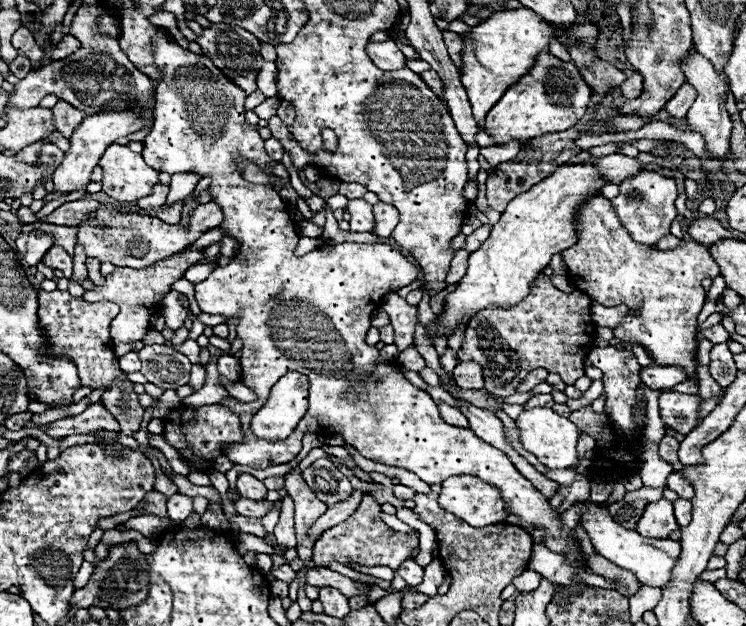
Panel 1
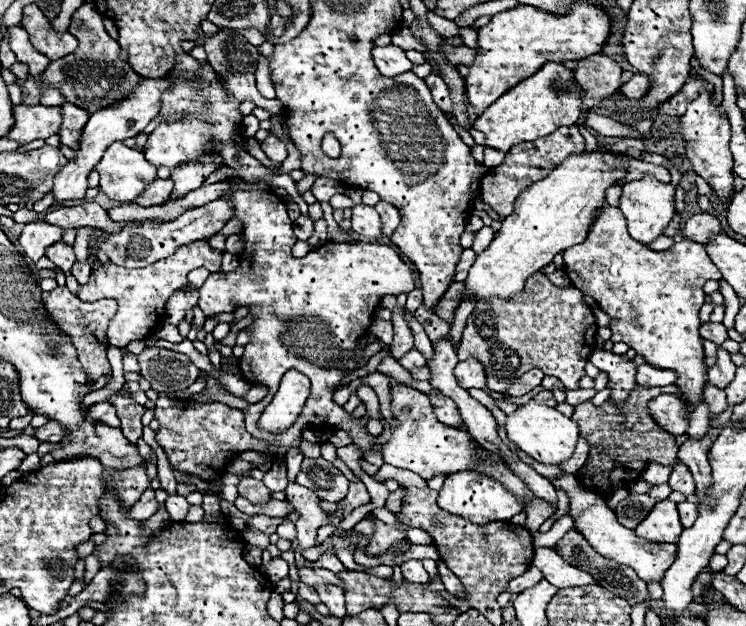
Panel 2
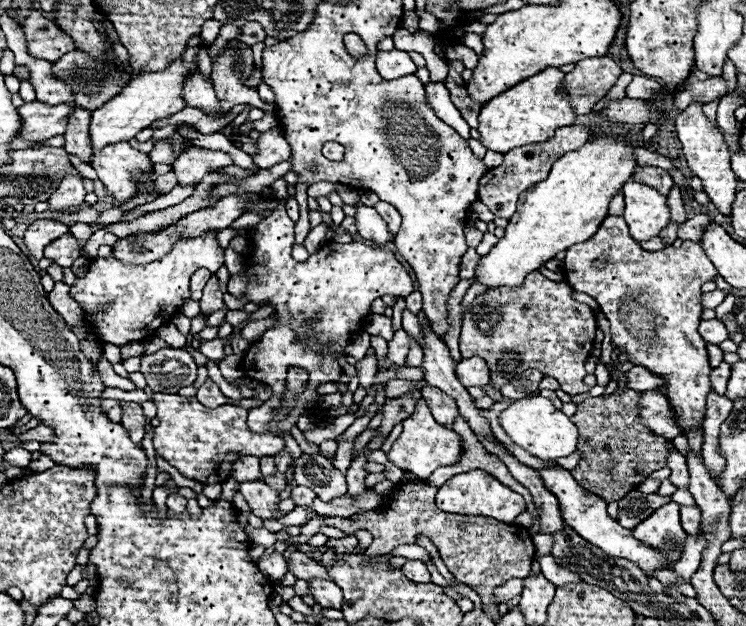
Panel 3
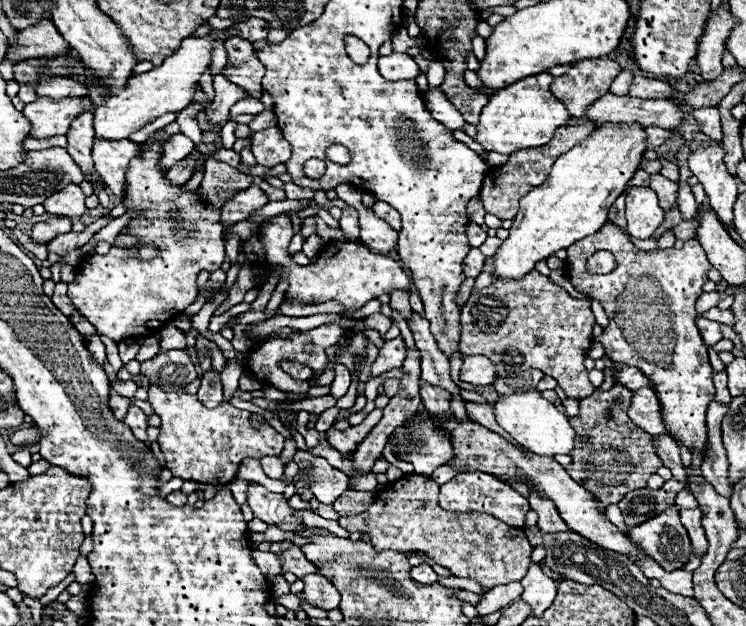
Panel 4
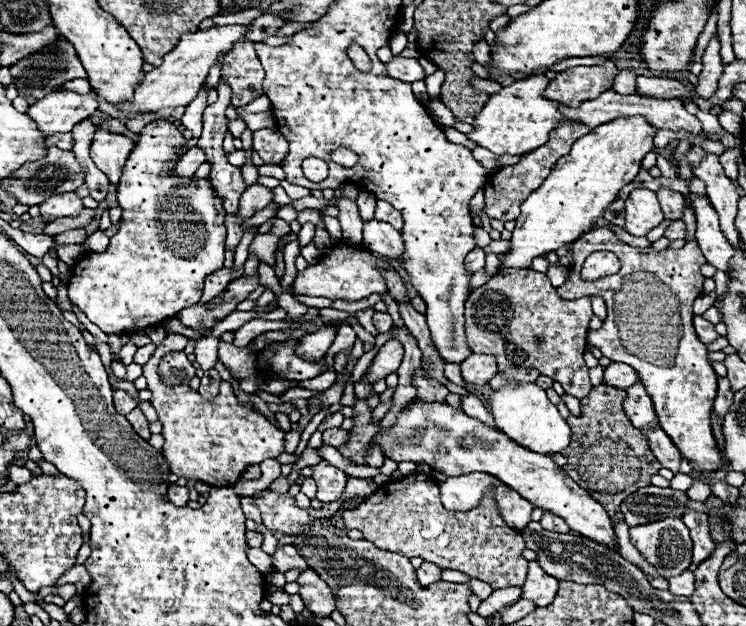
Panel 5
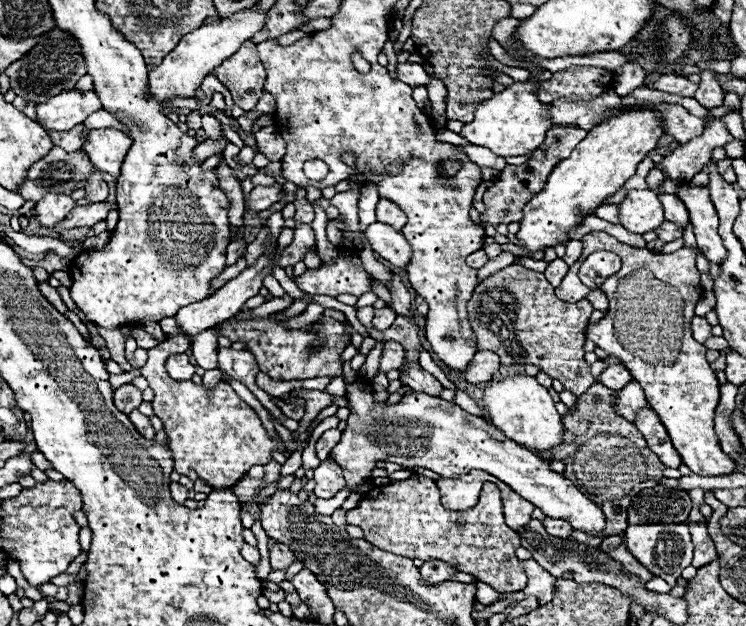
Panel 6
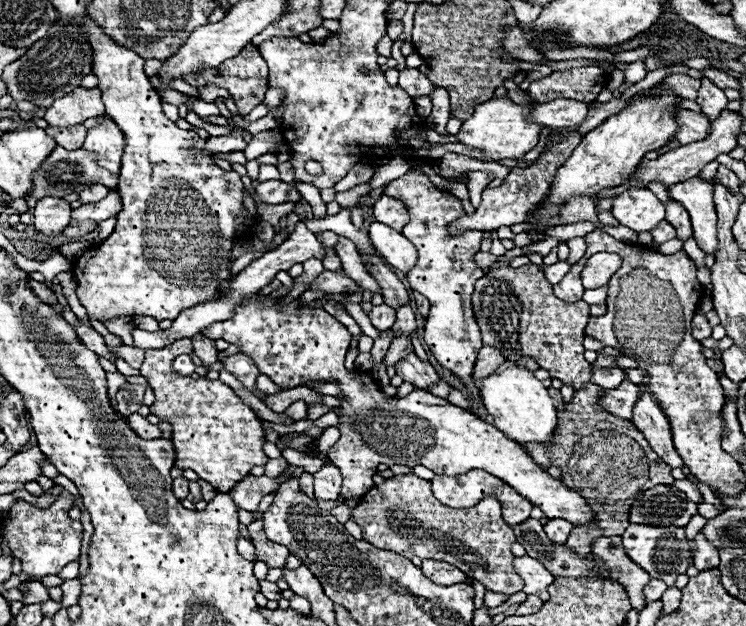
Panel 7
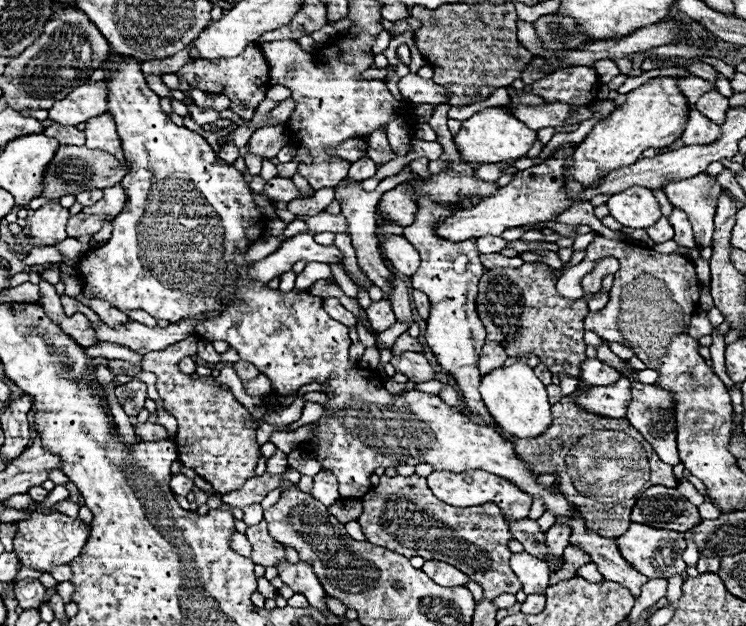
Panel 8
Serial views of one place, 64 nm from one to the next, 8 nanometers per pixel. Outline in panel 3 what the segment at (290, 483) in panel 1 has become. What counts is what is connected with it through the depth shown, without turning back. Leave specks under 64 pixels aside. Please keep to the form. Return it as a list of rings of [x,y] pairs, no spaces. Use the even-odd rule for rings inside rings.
[[[398,482],[392,492],[392,498],[394,500],[390,506],[368,510],[356,520],[320,516],[312,510],[312,518],[304,526],[300,526],[300,536],[296,540],[298,544],[306,544],[318,532],[320,526],[335,527],[348,534],[356,530],[370,530],[374,542],[368,546],[366,554],[374,558],[388,554],[400,544],[414,544],[416,534],[426,534],[438,548],[438,554],[448,566],[448,570],[460,582],[472,586],[478,594],[494,594],[494,590],[510,578],[524,578],[530,574],[530,566],[534,560],[534,542],[524,526],[474,516],[452,516],[448,512],[442,512],[434,502],[436,488],[424,482]],[[294,486],[290,492],[290,498],[296,502],[296,506],[304,506],[308,510],[312,510],[312,502],[314,502],[314,492],[304,488],[304,486]]]

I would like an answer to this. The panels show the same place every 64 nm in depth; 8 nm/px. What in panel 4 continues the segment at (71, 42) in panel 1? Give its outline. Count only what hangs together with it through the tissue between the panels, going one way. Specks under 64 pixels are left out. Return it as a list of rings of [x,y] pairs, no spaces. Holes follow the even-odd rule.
[[[40,20],[38,24],[24,28],[18,32],[16,46],[8,48],[8,58],[18,62],[26,58],[48,58],[48,56],[64,56],[70,50],[70,44],[56,30],[52,20]]]

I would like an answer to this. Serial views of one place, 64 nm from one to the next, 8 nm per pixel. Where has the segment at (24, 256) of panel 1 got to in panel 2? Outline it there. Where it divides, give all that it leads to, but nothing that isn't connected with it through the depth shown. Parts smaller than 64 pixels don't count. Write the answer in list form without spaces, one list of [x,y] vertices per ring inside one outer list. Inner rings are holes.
[[[32,222],[24,226],[18,242],[26,260],[38,262],[44,256],[46,248],[58,242],[60,238],[62,238],[62,228],[46,224],[46,222]]]

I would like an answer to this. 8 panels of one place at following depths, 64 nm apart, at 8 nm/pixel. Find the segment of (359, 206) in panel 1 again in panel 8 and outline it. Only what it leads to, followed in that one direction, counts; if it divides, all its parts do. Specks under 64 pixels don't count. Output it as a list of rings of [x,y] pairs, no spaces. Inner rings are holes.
[[[376,226],[374,234],[376,234],[376,238],[384,238],[382,250],[386,252],[386,260],[392,264],[392,268],[396,268],[398,272],[402,272],[406,276],[412,276],[420,264],[420,256],[416,252],[416,248],[404,236],[384,234],[380,226]]]

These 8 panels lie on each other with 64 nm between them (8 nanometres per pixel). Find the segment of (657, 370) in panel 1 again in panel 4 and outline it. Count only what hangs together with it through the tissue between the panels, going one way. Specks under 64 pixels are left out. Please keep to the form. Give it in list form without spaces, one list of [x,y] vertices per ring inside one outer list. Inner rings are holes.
[[[624,366],[622,372],[618,372],[614,376],[614,382],[616,384],[622,384],[630,390],[638,390],[638,388],[646,388],[646,386],[652,386],[652,382],[646,378],[646,374],[634,366]]]

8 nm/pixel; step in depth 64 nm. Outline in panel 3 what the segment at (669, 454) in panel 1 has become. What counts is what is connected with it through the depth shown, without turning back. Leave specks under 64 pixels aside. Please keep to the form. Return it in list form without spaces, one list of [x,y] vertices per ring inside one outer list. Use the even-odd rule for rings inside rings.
[[[616,390],[614,394],[606,396],[606,398],[588,398],[582,404],[578,404],[576,414],[570,418],[574,420],[574,424],[578,426],[580,432],[580,442],[578,442],[578,450],[582,450],[584,454],[584,464],[578,464],[572,470],[572,476],[590,492],[602,496],[606,502],[612,500],[620,500],[626,492],[634,490],[636,484],[642,484],[648,474],[652,474],[654,470],[660,470],[666,466],[666,456],[672,450],[672,442],[666,440],[664,436],[654,434],[648,426],[644,426],[640,422],[640,410],[638,410],[638,402],[640,402],[640,392],[636,390]],[[632,414],[632,424],[626,424],[626,418]]]

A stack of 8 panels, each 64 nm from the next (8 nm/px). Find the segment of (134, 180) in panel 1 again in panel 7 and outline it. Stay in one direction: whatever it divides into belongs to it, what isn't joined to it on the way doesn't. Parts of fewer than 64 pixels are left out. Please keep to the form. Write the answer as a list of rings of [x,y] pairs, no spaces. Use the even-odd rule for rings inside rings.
[[[106,120],[100,126],[88,130],[82,148],[96,154],[98,166],[116,174],[120,172],[120,158],[124,154],[124,146],[126,146],[126,138],[120,132],[120,128],[112,120]]]

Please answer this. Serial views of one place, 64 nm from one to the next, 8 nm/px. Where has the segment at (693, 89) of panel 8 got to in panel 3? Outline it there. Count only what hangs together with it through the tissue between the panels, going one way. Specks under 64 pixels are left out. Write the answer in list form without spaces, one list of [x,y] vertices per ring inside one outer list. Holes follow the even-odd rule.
[[[634,76],[634,80],[626,88],[628,98],[640,98],[640,100],[652,100],[654,94],[662,90],[662,84],[658,84],[650,76]]]

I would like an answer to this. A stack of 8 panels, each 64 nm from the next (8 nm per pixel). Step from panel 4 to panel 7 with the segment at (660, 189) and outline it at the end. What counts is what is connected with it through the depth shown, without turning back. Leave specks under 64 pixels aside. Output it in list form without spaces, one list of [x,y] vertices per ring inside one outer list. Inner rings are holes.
[[[676,200],[666,202],[666,220],[676,226],[676,232],[678,232],[680,240],[686,240],[686,238],[692,236],[690,216],[688,216],[686,208],[680,202],[676,202]]]

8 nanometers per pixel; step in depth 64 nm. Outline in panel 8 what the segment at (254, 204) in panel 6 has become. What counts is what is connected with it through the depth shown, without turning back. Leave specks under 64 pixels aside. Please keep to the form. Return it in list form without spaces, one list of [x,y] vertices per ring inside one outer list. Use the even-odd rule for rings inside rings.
[[[272,178],[264,184],[262,194],[272,202],[290,202],[294,198],[302,198],[298,188],[292,184],[292,180],[286,178]]]

